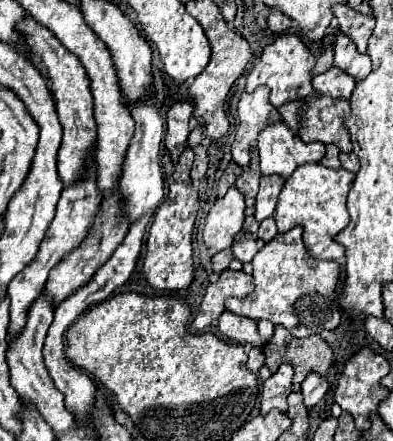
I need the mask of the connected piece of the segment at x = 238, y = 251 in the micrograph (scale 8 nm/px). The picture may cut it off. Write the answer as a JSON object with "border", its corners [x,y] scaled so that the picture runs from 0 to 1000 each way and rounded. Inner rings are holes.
{"border":[[[613,526],[613,531],[598,540],[588,567],[593,567],[593,580],[598,580],[603,590],[613,590],[613,594],[639,594],[644,580],[654,576],[654,567],[659,567],[659,562],[654,562],[654,540],[639,535],[639,531]]]}

